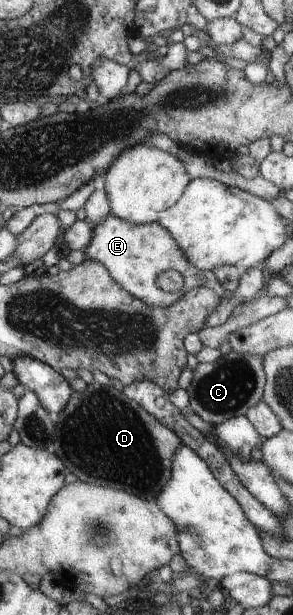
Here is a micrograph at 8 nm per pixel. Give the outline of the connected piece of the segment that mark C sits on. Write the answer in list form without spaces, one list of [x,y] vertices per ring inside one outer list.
[[[234,350],[212,363],[200,362],[193,374],[192,382],[186,390],[189,395],[189,407],[212,426],[244,416],[250,407],[263,399],[267,382],[263,356]]]

